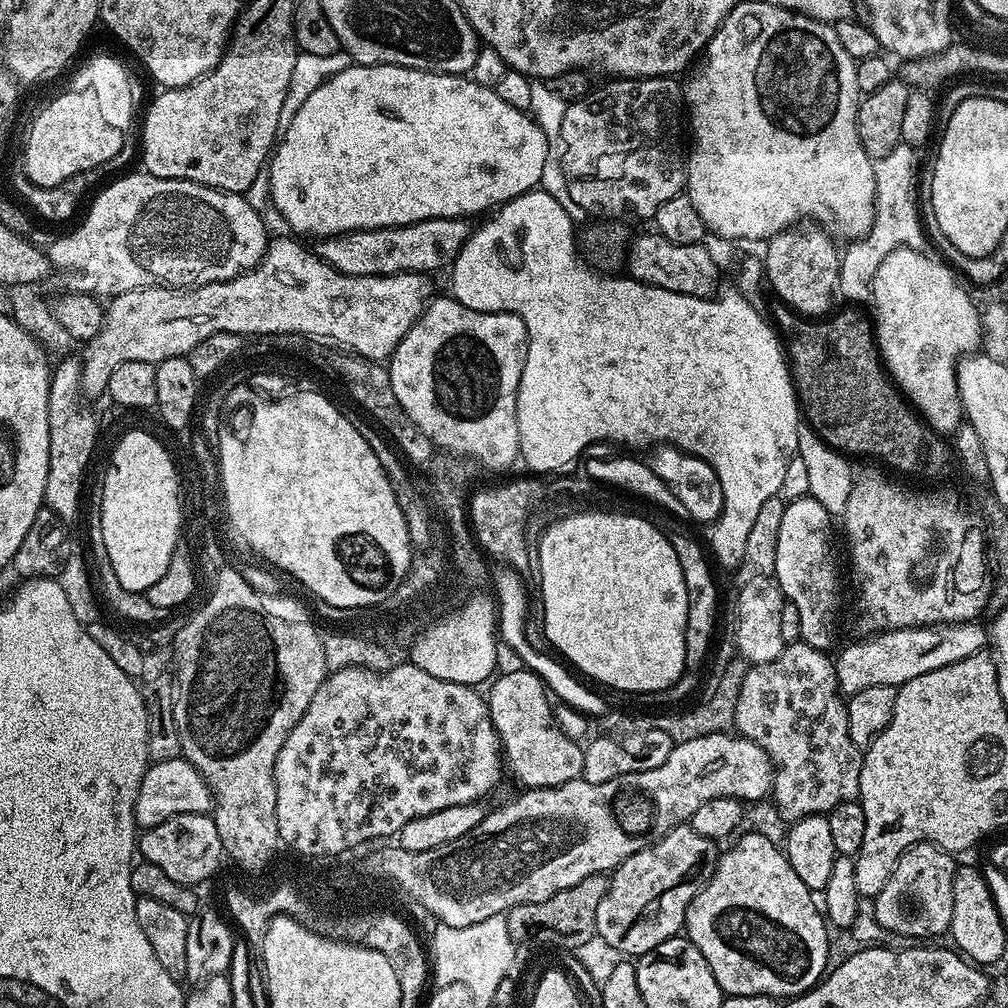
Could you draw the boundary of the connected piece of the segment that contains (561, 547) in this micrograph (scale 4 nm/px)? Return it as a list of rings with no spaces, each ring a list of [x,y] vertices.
[[[598,510],[594,518],[568,520],[562,527],[551,528],[548,536],[542,537],[542,570],[538,573],[538,580],[540,580],[539,599],[548,600],[548,605],[544,607],[544,638],[552,648],[554,646],[561,652],[556,651],[577,673],[585,672],[590,679],[597,680],[598,683],[605,684],[608,688],[617,688],[621,694],[660,692],[663,688],[670,688],[674,684],[681,683],[683,676],[680,675],[686,672],[684,662],[686,658],[686,610],[688,609],[686,578],[682,578],[682,566],[678,566],[678,554],[674,554],[671,539],[667,535],[664,537],[650,521],[643,520],[640,516],[627,516],[624,512]]]

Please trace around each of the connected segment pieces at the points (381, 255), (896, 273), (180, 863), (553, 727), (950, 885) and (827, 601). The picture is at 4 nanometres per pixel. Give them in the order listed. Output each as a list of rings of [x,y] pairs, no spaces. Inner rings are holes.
[[[434,218],[433,220],[423,220],[414,222],[406,226],[394,226],[393,228],[367,228],[364,232],[344,232],[340,236],[330,236],[319,241],[314,252],[325,263],[334,270],[342,274],[351,276],[389,276],[399,272],[422,272],[433,274],[439,268],[447,269],[456,255],[462,250],[464,243],[468,241],[470,235],[469,221],[461,218],[451,220],[450,218]]]
[[[896,248],[886,254],[882,266],[878,266],[872,279],[870,304],[876,307],[876,344],[888,375],[895,380],[896,387],[906,394],[908,403],[920,413],[923,423],[929,424],[927,427],[931,431],[952,434],[965,419],[958,394],[956,366],[963,357],[981,347],[980,309],[977,301],[972,301],[967,290],[956,281],[957,273],[947,263],[939,259],[931,260],[926,253],[914,248]]]
[[[202,812],[166,818],[166,822],[158,822],[158,826],[143,829],[138,836],[138,852],[147,863],[158,866],[158,870],[174,878],[174,882],[193,886],[200,886],[203,880],[215,874],[216,867],[222,861],[223,850],[215,819]]]
[[[519,670],[520,672],[504,672],[491,681],[492,689],[486,692],[490,718],[494,722],[494,730],[500,739],[503,759],[506,768],[516,775],[516,780],[521,789],[553,788],[562,786],[571,780],[579,780],[584,774],[584,748],[577,741],[571,740],[559,724],[554,715],[554,704],[550,699],[550,692],[545,683],[532,671]]]
[[[914,844],[905,848],[900,855],[895,870],[890,874],[886,886],[874,897],[876,904],[876,920],[888,932],[896,936],[922,936],[932,938],[932,928],[940,928],[947,933],[952,926],[952,911],[954,910],[954,878],[956,877],[957,861],[953,853],[944,851],[934,844]]]
[[[810,495],[803,496],[797,500],[789,500],[785,503],[784,513],[782,514],[782,527],[778,529],[778,559],[774,561],[776,567],[775,581],[779,584],[785,601],[794,606],[794,610],[798,610],[798,618],[800,619],[800,640],[805,644],[814,646],[819,652],[828,652],[831,644],[836,640],[836,615],[840,612],[840,576],[836,573],[836,560],[832,557],[832,520],[833,513],[826,510],[826,506],[822,506],[822,502],[818,502]]]

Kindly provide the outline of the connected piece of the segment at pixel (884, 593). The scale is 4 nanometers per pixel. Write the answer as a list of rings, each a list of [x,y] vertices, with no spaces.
[[[868,472],[865,476],[855,477],[850,498],[842,513],[844,519],[844,536],[848,539],[848,556],[852,559],[852,584],[856,587],[856,608],[860,611],[860,624],[868,634],[875,634],[887,628],[914,628],[930,624],[967,624],[975,621],[980,611],[988,608],[988,596],[994,583],[990,575],[990,556],[986,551],[986,536],[976,525],[976,520],[964,509],[960,496],[948,488],[936,488],[933,492],[915,492],[904,484],[895,484],[887,480],[880,472]]]

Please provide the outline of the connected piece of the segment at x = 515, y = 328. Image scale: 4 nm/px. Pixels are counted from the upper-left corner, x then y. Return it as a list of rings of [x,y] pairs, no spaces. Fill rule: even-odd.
[[[437,295],[429,303],[422,315],[414,322],[414,326],[410,326],[410,330],[402,338],[402,342],[398,342],[398,346],[393,350],[390,363],[387,365],[389,368],[386,369],[387,380],[394,388],[394,394],[402,406],[402,410],[406,410],[406,414],[414,422],[414,426],[418,426],[418,430],[422,430],[422,434],[426,434],[426,438],[430,438],[437,449],[448,454],[455,454],[457,457],[468,457],[469,460],[475,460],[477,464],[483,466],[487,471],[489,468],[492,472],[504,472],[512,463],[517,463],[520,455],[516,403],[518,402],[518,386],[522,378],[524,359],[528,349],[528,331],[522,322],[522,318],[518,318],[513,312],[503,310],[480,312],[479,307],[462,306],[462,302],[458,302],[451,295],[439,296]]]

